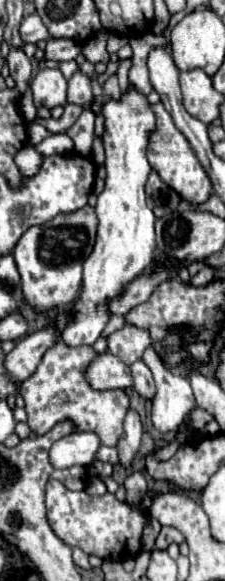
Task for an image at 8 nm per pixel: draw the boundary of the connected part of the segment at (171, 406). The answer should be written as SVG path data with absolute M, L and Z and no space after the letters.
M147 348L147 352L143 354L143 362L153 372L157 386L157 394L153 398L153 410L151 410L153 426L159 432L175 432L181 426L185 414L191 412L193 408L191 384L187 378L167 370L151 348Z

